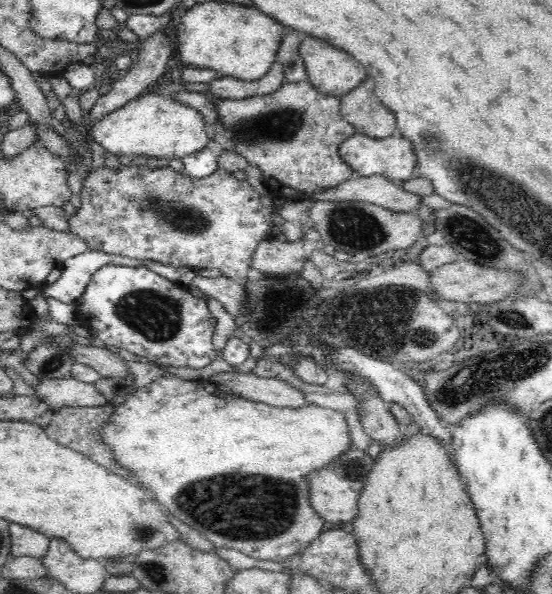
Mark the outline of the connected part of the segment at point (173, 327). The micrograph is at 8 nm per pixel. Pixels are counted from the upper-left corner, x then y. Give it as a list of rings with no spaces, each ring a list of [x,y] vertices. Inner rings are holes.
[[[108,264],[101,267],[92,276],[83,296],[75,305],[76,312],[79,312],[78,323],[98,336],[105,343],[105,348],[128,351],[161,367],[200,369],[219,358],[211,337],[215,334],[217,322],[207,307],[206,298],[190,287],[171,282],[145,266]]]

